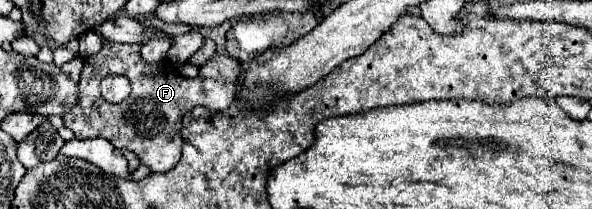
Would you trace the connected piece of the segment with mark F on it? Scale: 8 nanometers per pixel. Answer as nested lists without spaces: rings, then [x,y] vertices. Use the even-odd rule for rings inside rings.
[[[104,42],[102,50],[98,54],[84,58],[84,68],[80,72],[80,82],[78,82],[78,100],[76,100],[74,108],[66,110],[66,114],[62,118],[64,118],[64,126],[70,128],[76,134],[76,138],[80,138],[80,140],[94,138],[94,136],[106,138],[110,144],[114,144],[114,148],[134,152],[140,158],[140,162],[144,166],[148,166],[152,172],[166,172],[166,170],[174,168],[180,160],[180,152],[182,152],[180,124],[182,124],[184,114],[190,112],[194,106],[204,106],[212,112],[228,108],[234,98],[240,64],[226,54],[216,54],[206,64],[200,66],[200,72],[196,78],[186,78],[186,76],[180,76],[176,70],[170,70],[174,66],[168,60],[160,60],[160,62],[152,62],[152,64],[144,62],[140,56],[140,48],[142,48],[142,44],[106,44]],[[104,74],[126,74],[126,78],[132,84],[130,96],[118,104],[106,102],[100,94],[100,80],[104,78]]]

